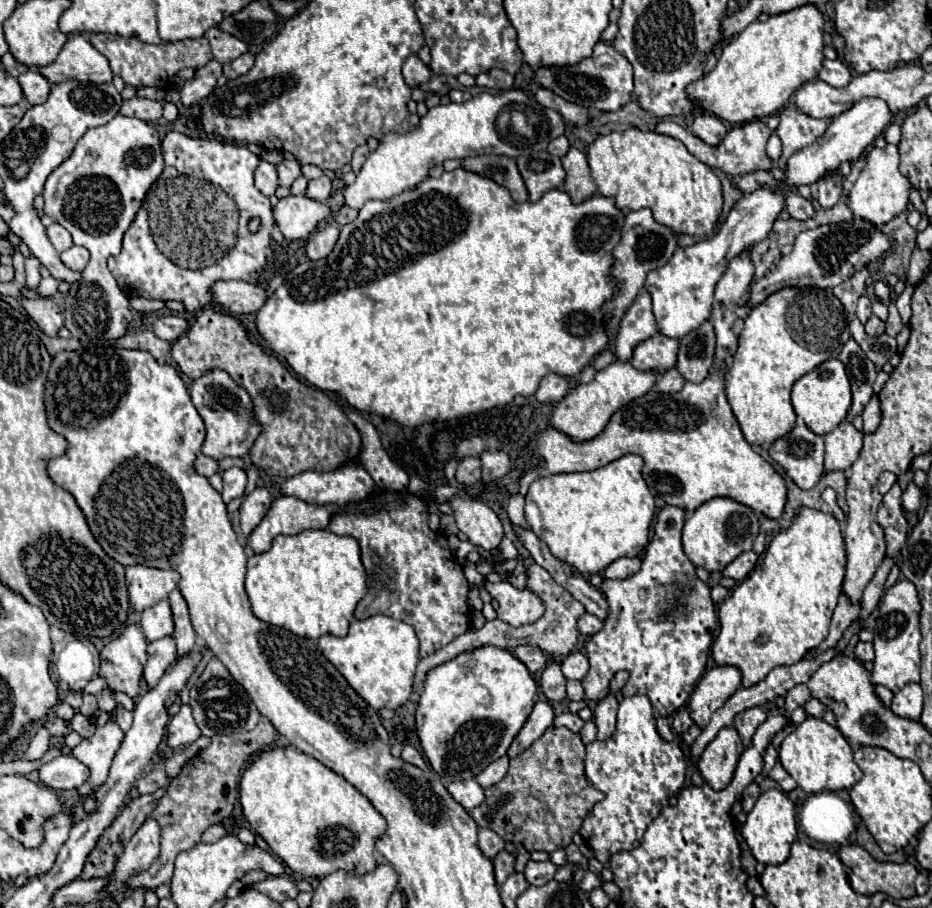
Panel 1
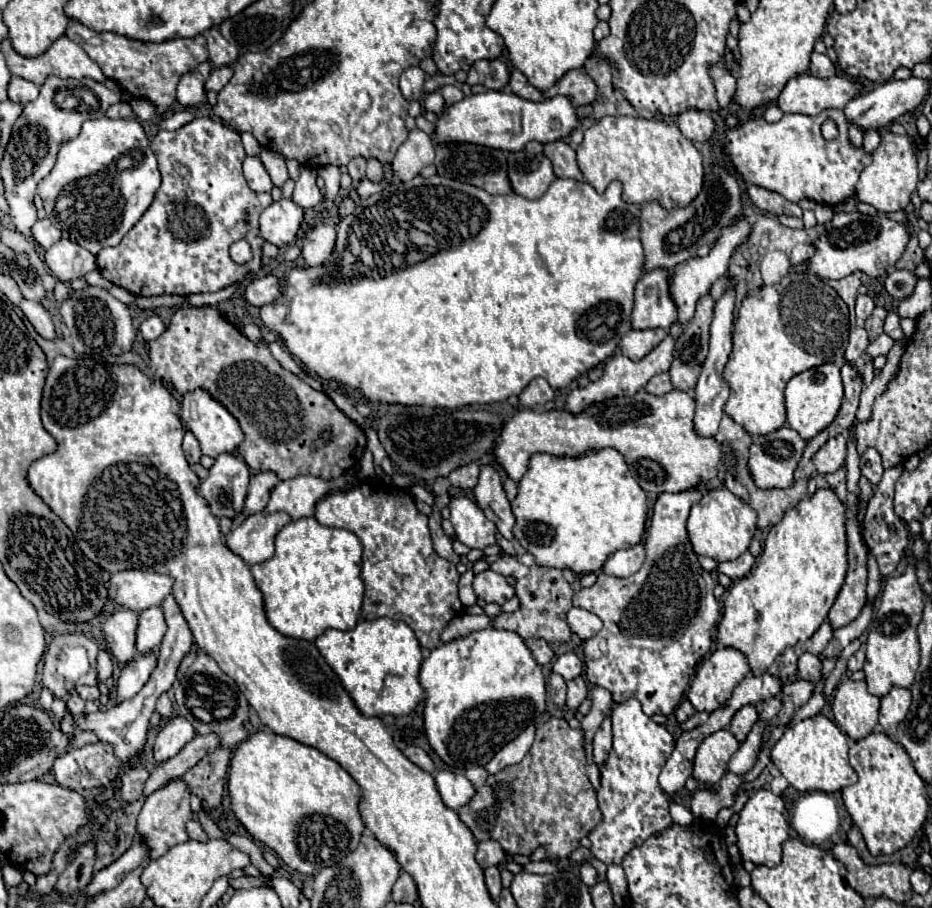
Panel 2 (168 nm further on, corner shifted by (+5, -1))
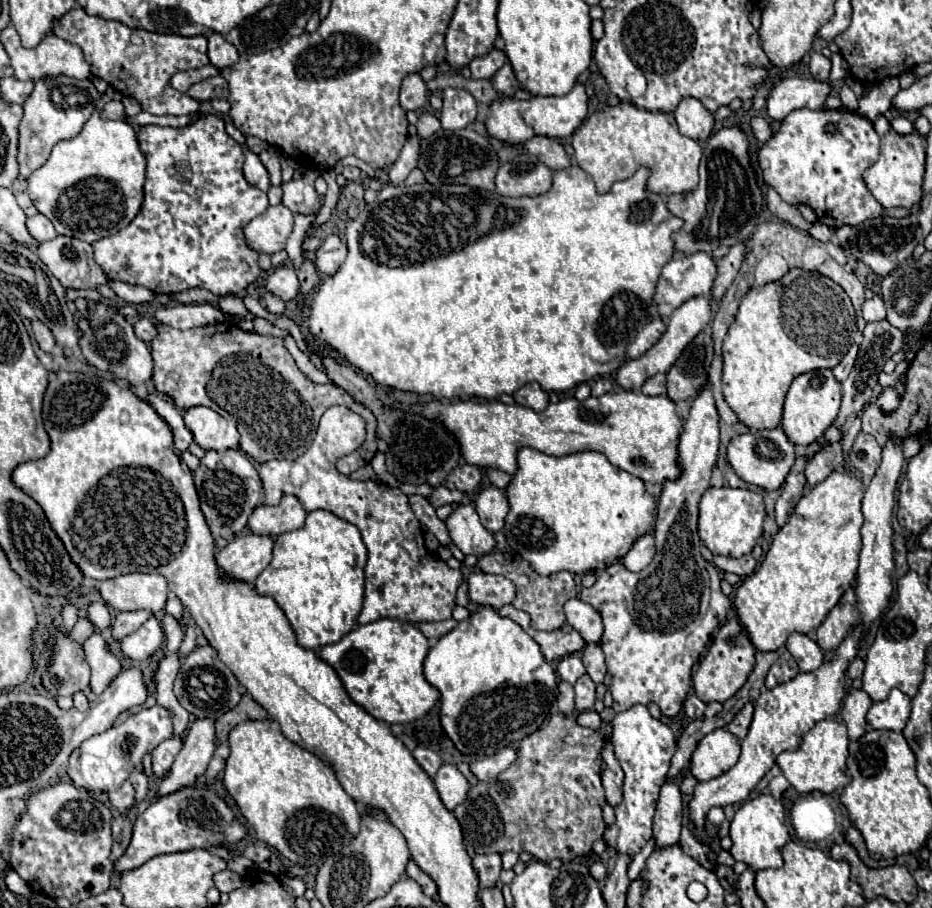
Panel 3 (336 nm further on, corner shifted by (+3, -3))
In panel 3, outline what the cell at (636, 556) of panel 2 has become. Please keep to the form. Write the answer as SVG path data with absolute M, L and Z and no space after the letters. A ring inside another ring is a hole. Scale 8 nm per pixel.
M645 534L641 536L633 548L623 556L623 566L631 572L641 572L651 560L653 560L653 554L655 554L655 542L653 542L653 536L651 534Z

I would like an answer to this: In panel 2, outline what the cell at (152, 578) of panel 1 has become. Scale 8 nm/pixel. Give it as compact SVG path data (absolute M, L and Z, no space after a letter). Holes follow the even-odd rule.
M123 570L109 578L109 590L115 602L135 612L159 606L163 598L171 594L171 586L173 580L169 576L145 570Z

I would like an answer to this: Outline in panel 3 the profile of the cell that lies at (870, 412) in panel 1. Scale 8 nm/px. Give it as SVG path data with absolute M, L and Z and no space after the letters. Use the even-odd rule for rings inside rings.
M895 386L883 388L883 392L877 398L877 404L879 404L881 410L887 410L887 412L889 410L895 410L897 404L899 404L899 392L897 392L897 388Z

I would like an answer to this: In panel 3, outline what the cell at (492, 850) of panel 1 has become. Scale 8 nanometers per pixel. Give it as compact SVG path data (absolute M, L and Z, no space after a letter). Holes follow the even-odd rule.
M483 854L473 858L473 866L479 872L479 884L481 888L487 888L489 884L497 884L499 872L501 872L501 854Z

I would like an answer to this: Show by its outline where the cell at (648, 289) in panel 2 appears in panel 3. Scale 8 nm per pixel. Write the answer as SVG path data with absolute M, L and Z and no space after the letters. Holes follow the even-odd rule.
M697 252L693 256L677 256L671 262L667 262L661 270L661 276L659 276L659 282L655 288L655 296L653 296L653 300L657 304L657 314L661 318L667 318L673 310L677 310L687 300L707 296L713 286L715 272L717 272L715 260L705 252Z

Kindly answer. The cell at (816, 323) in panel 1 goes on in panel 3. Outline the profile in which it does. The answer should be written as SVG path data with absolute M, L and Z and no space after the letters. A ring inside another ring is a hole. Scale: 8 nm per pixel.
M801 268L791 270L781 280L751 288L739 304L735 322L731 324L723 342L723 396L729 408L751 430L771 430L781 424L783 402L793 378L803 372L833 368L841 362L841 356L853 344L853 332L857 330L855 310L849 296L839 284L821 276L819 272L807 272Z

